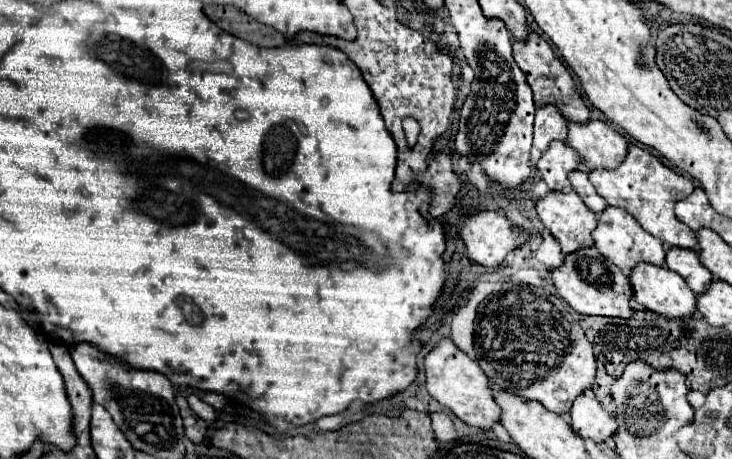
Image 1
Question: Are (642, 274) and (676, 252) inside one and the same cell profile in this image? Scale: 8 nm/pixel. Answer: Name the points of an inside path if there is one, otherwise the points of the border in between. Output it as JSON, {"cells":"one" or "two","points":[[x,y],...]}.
{"cells":"two","points":[[666,266],[671,271],[681,275],[697,296]]}

